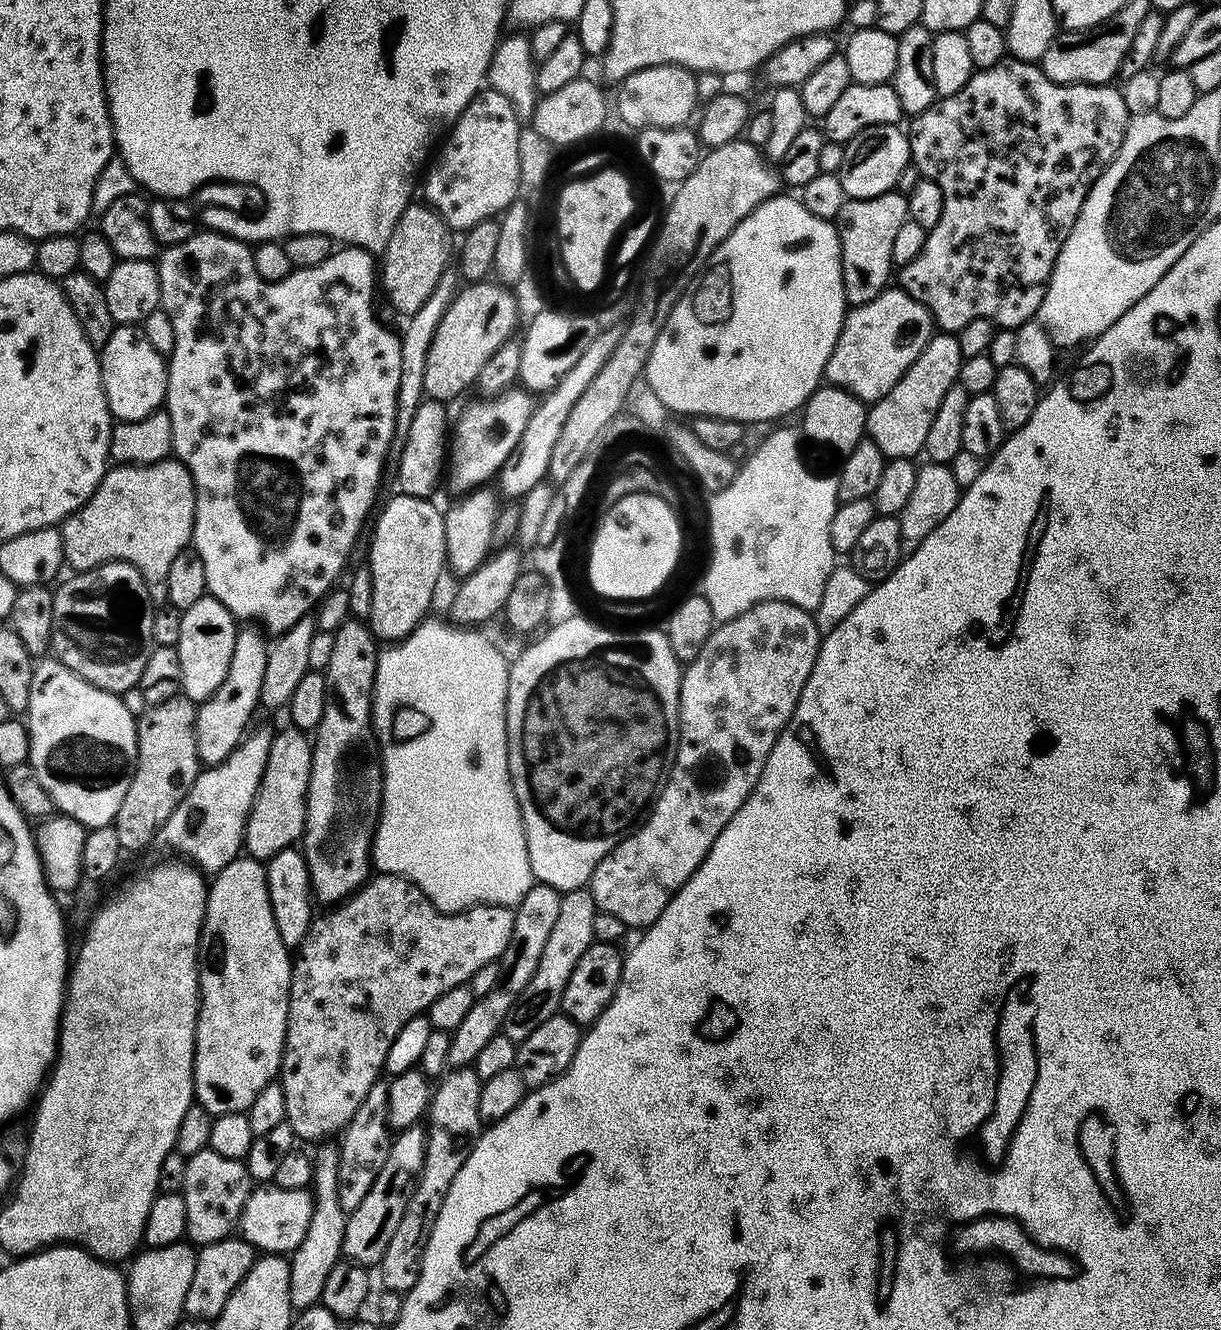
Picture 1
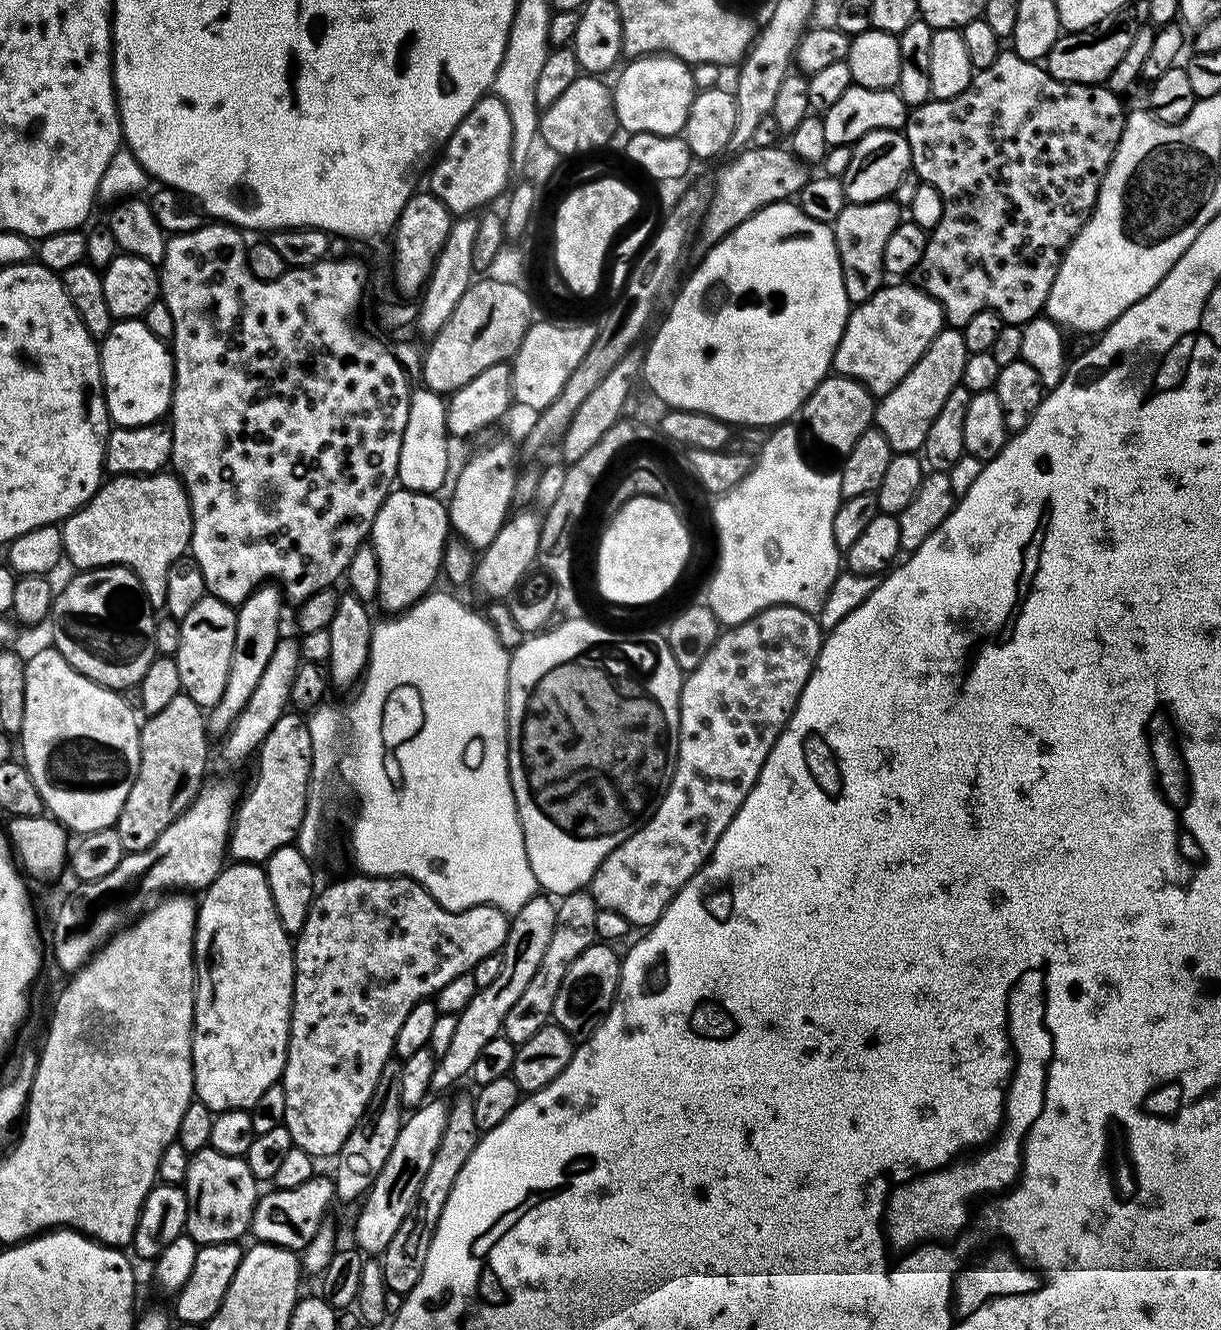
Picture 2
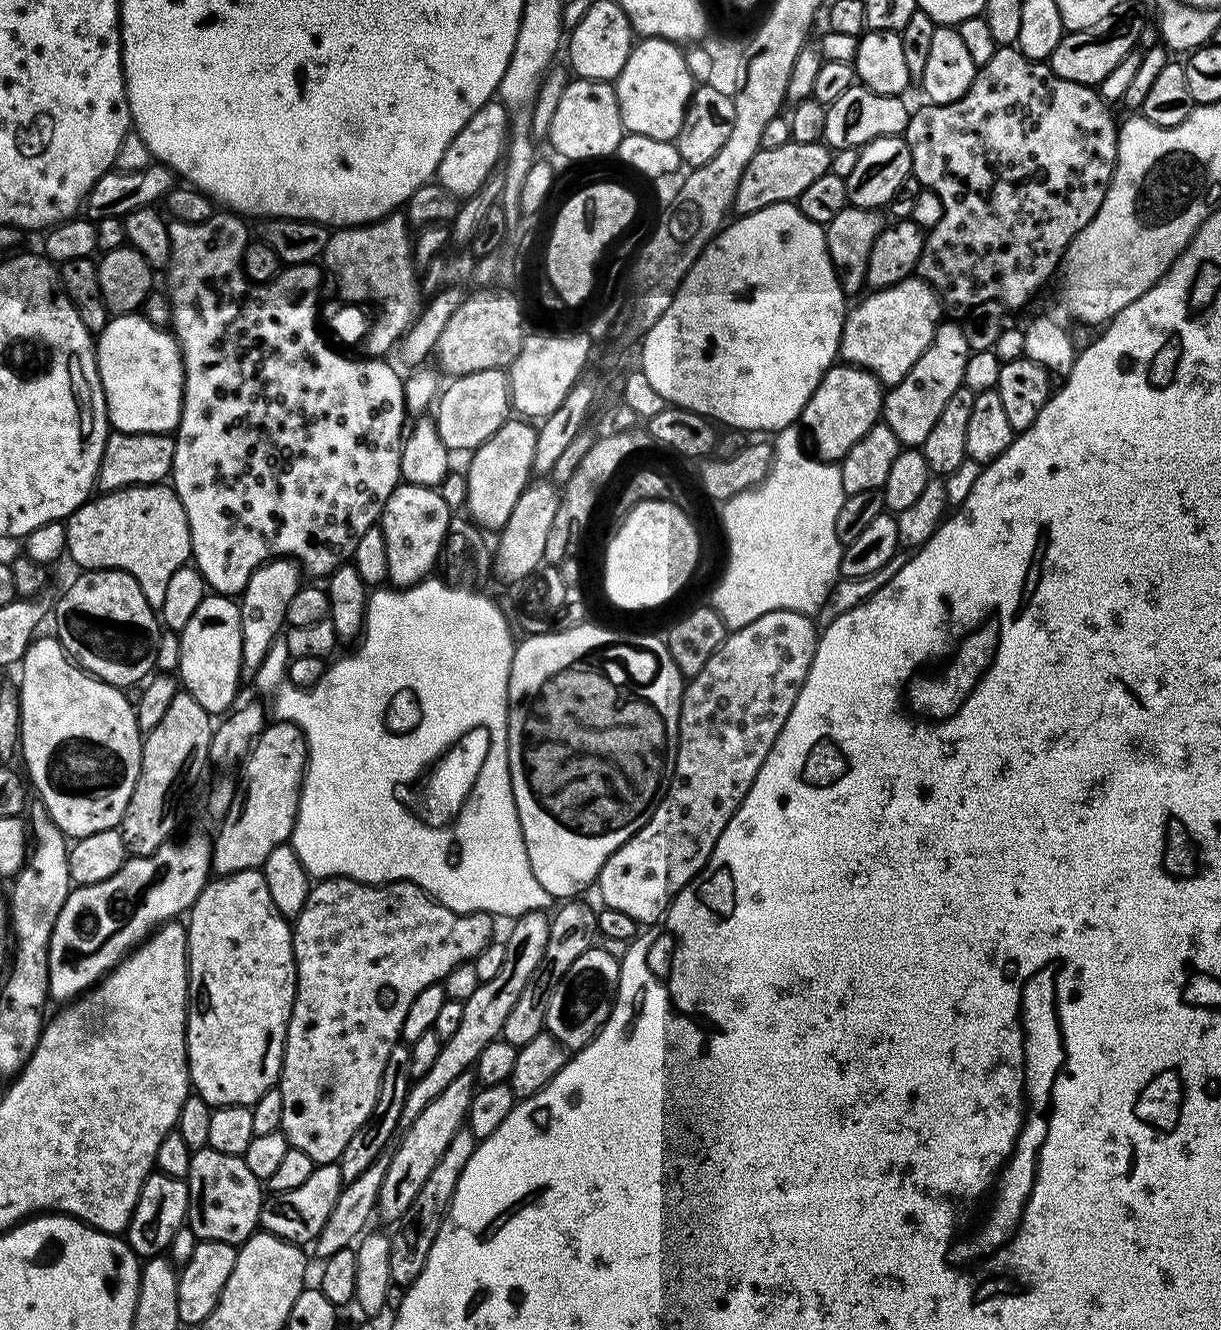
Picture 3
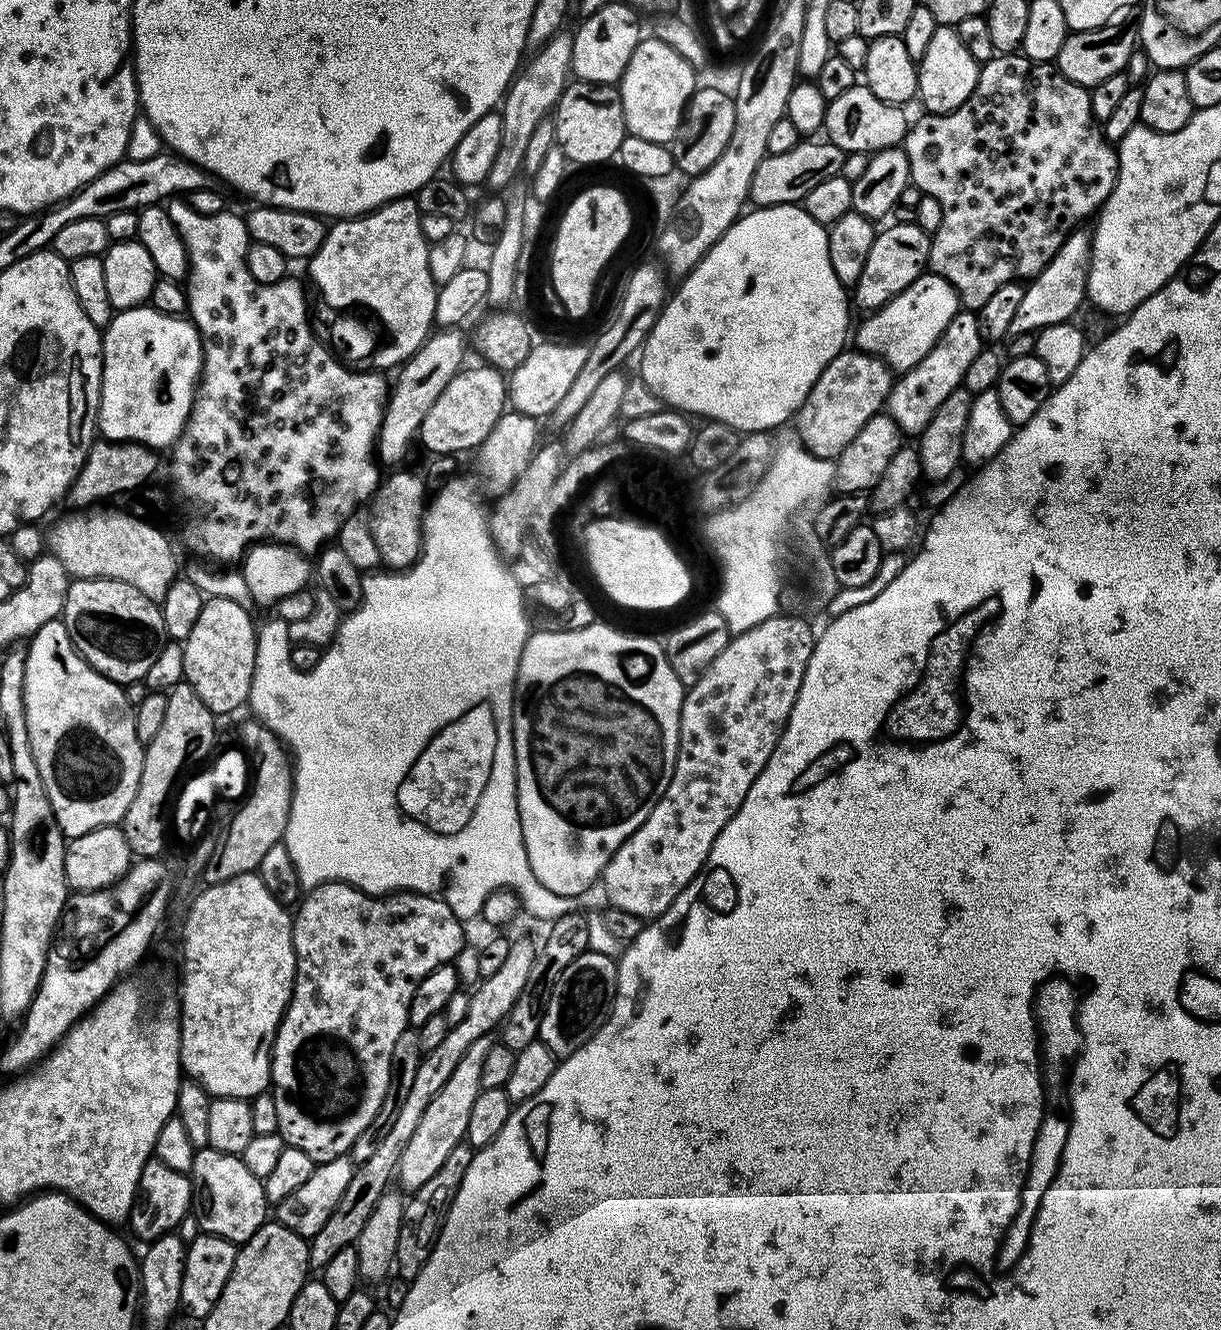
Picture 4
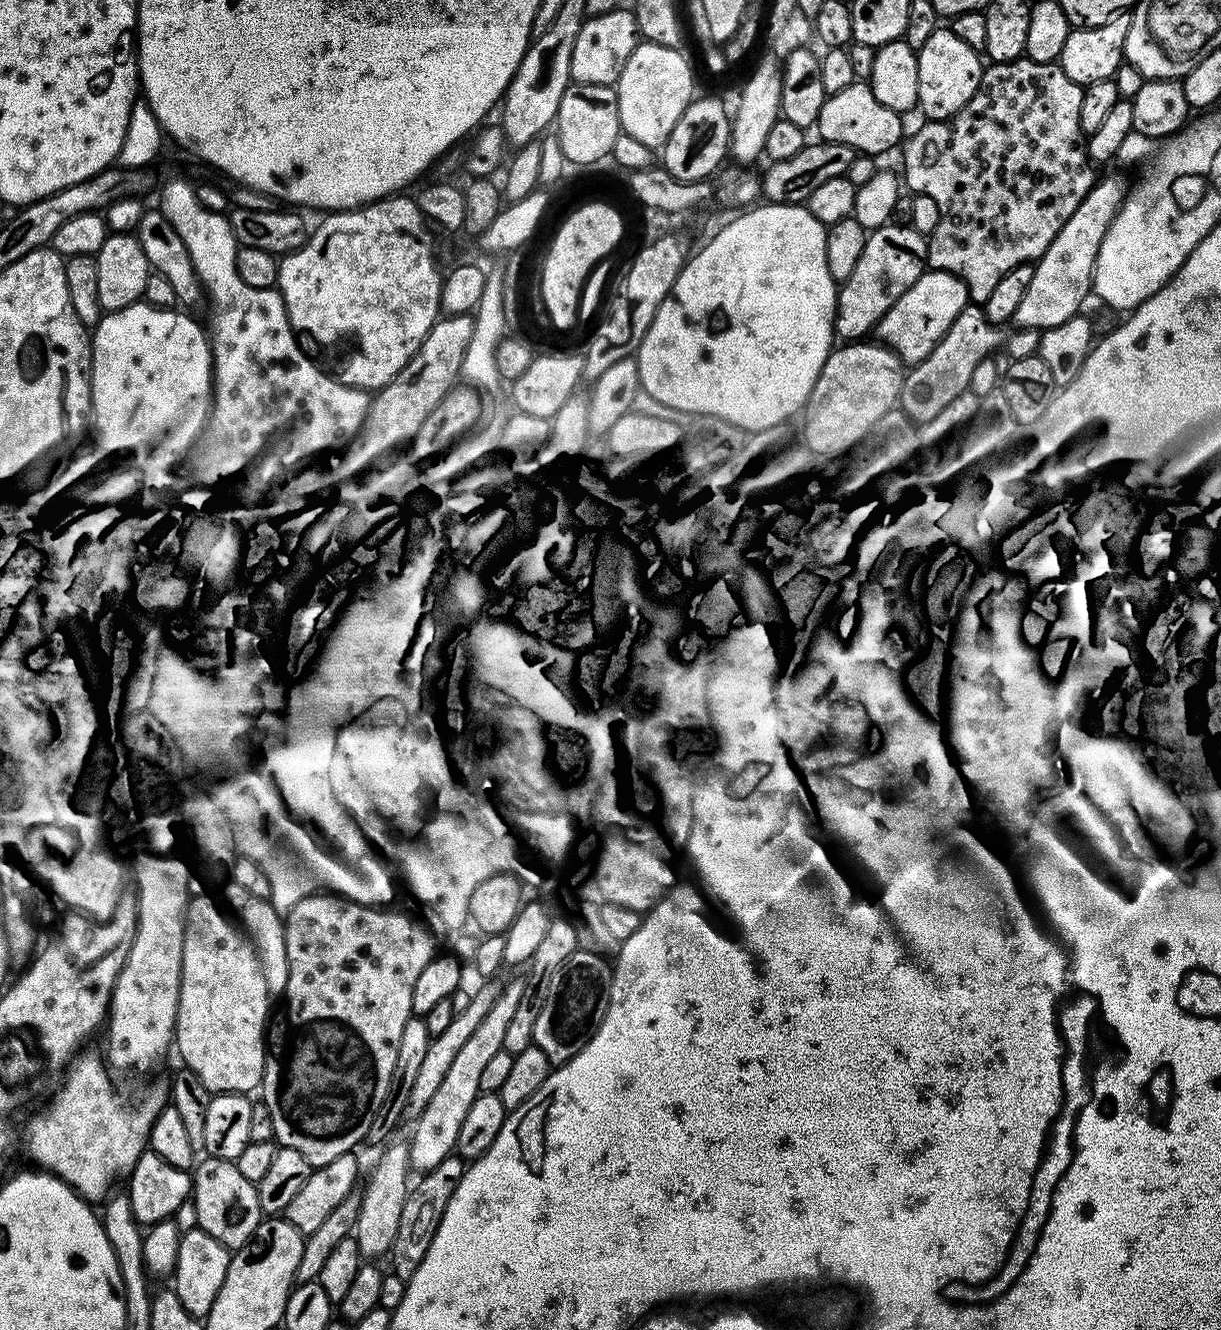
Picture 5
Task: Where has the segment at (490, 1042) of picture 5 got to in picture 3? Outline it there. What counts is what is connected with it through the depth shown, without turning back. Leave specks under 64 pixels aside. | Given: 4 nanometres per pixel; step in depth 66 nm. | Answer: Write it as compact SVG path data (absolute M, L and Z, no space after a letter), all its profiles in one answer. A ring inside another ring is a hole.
M464 1072L458 1078L454 1078L454 1082L450 1082L450 1086L446 1086L446 1090L442 1090L442 1094L438 1094L438 1098L434 1098L434 1102L430 1102L430 1106L426 1106L422 1114L418 1114L418 1118L414 1118L409 1128L403 1129L399 1137L400 1145L398 1140L395 1145L396 1152L393 1151L390 1155L386 1178L382 1178L379 1219L399 1221L408 1213L414 1198L418 1198L418 1190L422 1190L422 1182L430 1178L430 1170L438 1166L438 1158L446 1154L446 1146L450 1146L454 1134L465 1123L473 1091L473 1073Z

